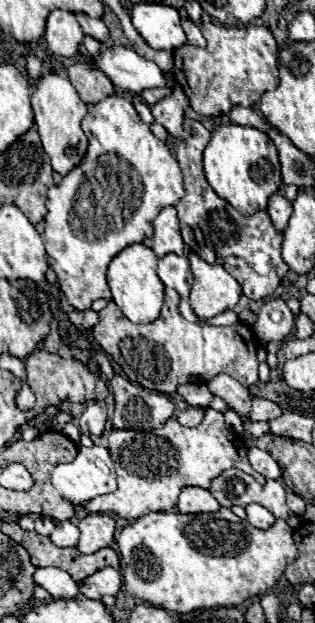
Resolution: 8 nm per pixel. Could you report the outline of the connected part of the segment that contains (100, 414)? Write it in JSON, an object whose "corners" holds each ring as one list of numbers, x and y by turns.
{"corners":[[90,403,80,417,80,431,84,435,102,435,106,429,106,407,104,403]]}

